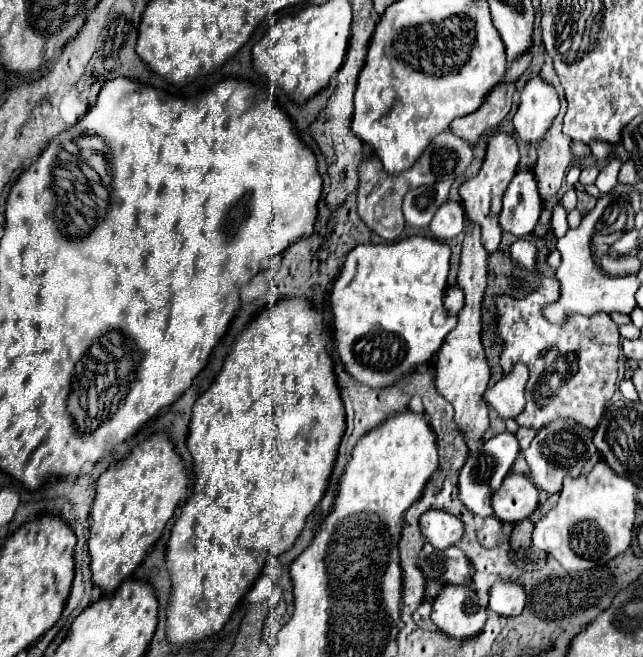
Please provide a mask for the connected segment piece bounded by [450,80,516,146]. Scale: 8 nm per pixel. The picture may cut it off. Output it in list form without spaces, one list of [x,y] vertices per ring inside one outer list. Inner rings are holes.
[[[516,80],[512,82],[498,82],[486,96],[484,104],[462,118],[456,118],[450,128],[456,132],[456,136],[468,140],[472,146],[478,142],[482,134],[490,134],[498,128],[498,124],[504,120],[504,116],[510,112],[512,106],[512,94],[516,90]]]

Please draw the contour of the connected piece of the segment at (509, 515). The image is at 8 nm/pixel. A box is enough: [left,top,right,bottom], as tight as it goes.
[492,472,538,522]

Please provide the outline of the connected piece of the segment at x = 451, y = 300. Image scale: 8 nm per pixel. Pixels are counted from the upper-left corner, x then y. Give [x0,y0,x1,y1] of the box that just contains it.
[444,288,464,314]

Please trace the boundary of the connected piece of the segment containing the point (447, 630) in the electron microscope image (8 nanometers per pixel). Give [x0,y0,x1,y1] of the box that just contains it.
[432,584,488,638]

